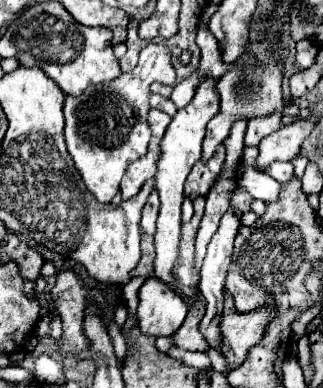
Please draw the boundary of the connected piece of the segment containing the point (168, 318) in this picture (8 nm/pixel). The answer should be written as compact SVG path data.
M150 276L138 290L138 328L148 336L172 336L184 322L186 302L164 282Z

